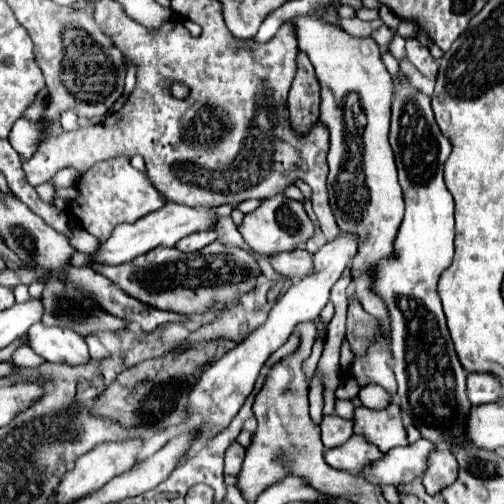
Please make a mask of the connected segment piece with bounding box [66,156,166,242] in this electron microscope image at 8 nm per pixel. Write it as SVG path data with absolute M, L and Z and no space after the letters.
M118 156L116 160L104 160L88 168L88 172L80 176L76 192L78 194L72 200L74 206L70 206L66 214L78 220L78 224L100 242L110 236L114 226L122 222L136 222L140 216L162 208L166 202L162 194L154 188L154 184L146 178L146 174L136 170L126 156Z

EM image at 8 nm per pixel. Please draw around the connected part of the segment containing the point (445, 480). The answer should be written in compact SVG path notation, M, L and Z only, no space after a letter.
M436 448L436 452L428 456L428 468L422 476L422 484L428 494L434 494L452 484L456 476L458 476L456 458L446 448Z

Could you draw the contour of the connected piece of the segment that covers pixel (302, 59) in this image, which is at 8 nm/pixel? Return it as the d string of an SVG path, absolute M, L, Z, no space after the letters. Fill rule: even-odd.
M298 52L298 70L288 94L286 108L290 112L292 130L306 134L318 122L320 116L320 84L314 68L304 52Z

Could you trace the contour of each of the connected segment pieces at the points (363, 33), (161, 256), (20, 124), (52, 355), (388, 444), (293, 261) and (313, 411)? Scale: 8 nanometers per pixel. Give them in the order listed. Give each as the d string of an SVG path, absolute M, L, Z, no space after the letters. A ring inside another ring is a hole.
M350 18L350 20L340 20L342 24L342 30L348 32L350 36L356 36L356 38L366 38L370 36L376 28L382 26L382 20L374 20L374 22L362 22L358 18Z
M212 242L204 246L200 252L180 252L176 248L154 248L136 260L118 264L118 266L102 266L92 262L92 256L81 252L72 254L70 264L75 267L88 266L98 274L110 278L118 284L128 296L160 310L172 310L178 314L202 314L210 308L212 300L220 300L224 304L236 302L242 294L254 290L256 276L260 274L258 262L252 252L240 248L226 248L220 242Z
M20 118L18 122L14 122L12 132L8 136L8 142L12 144L12 148L20 154L22 160L28 160L36 148L40 138L44 136L44 122L42 120L28 120L28 118Z
M38 322L28 330L26 342L38 356L42 356L48 362L88 362L88 346L84 338L68 328L48 328L42 322Z
M390 404L384 410L356 408L354 432L364 436L382 454L396 448L396 446L408 444L398 404Z
M306 250L280 252L276 256L268 256L266 260L278 274L288 278L304 278L312 270L312 254Z
M314 376L312 378L312 384L310 384L310 390L308 394L310 416L316 424L320 424L322 421L322 408L324 408L324 400L322 400L322 384L320 384L320 378Z

